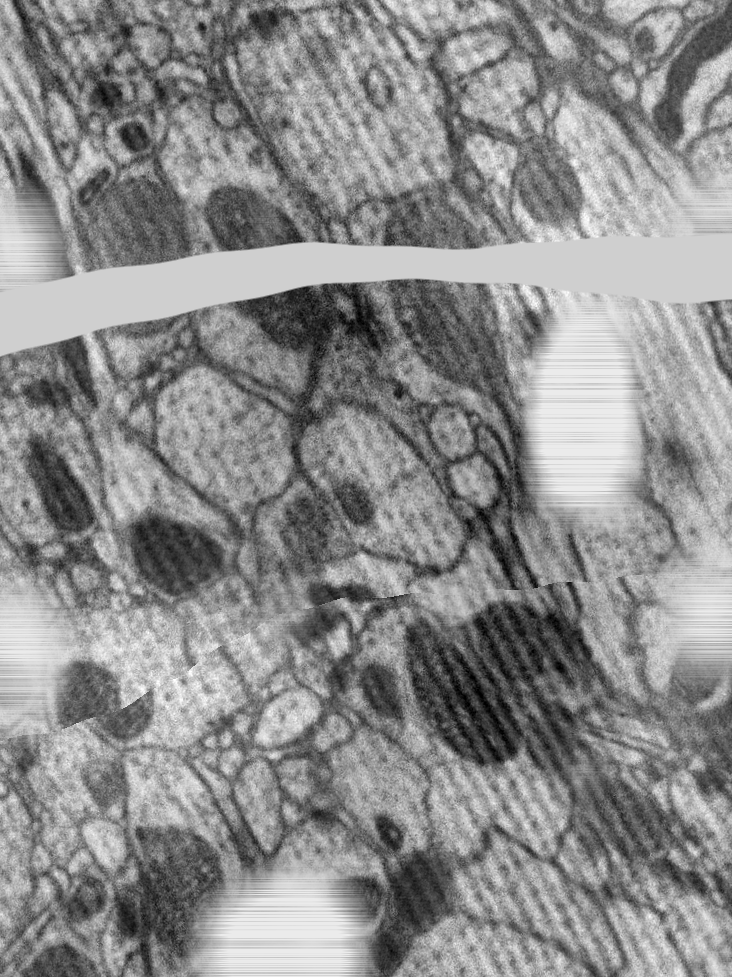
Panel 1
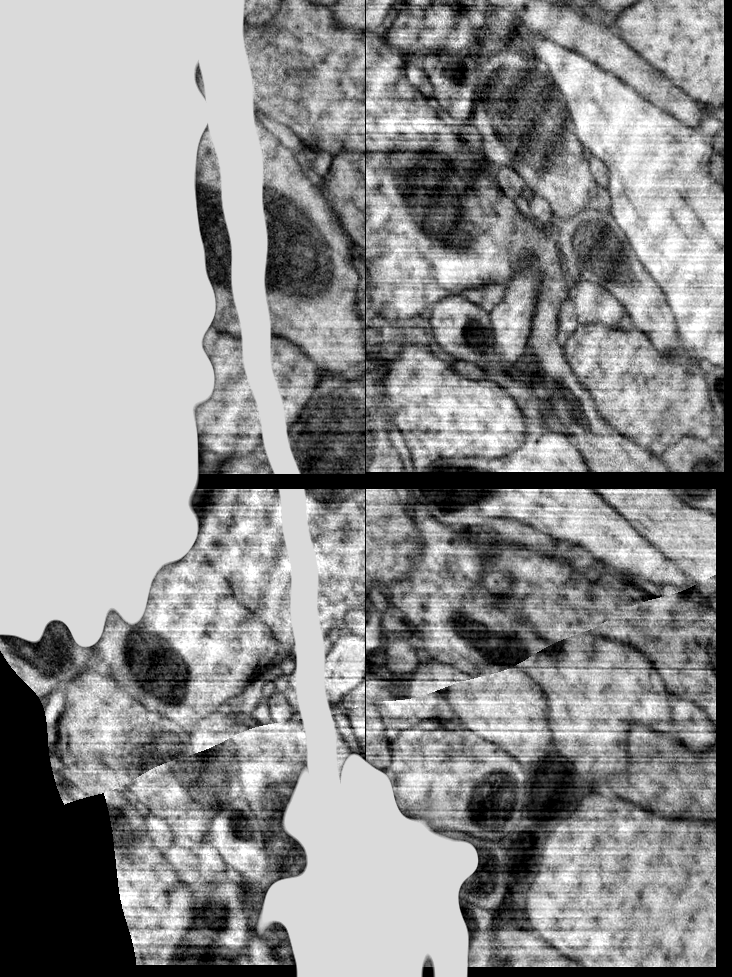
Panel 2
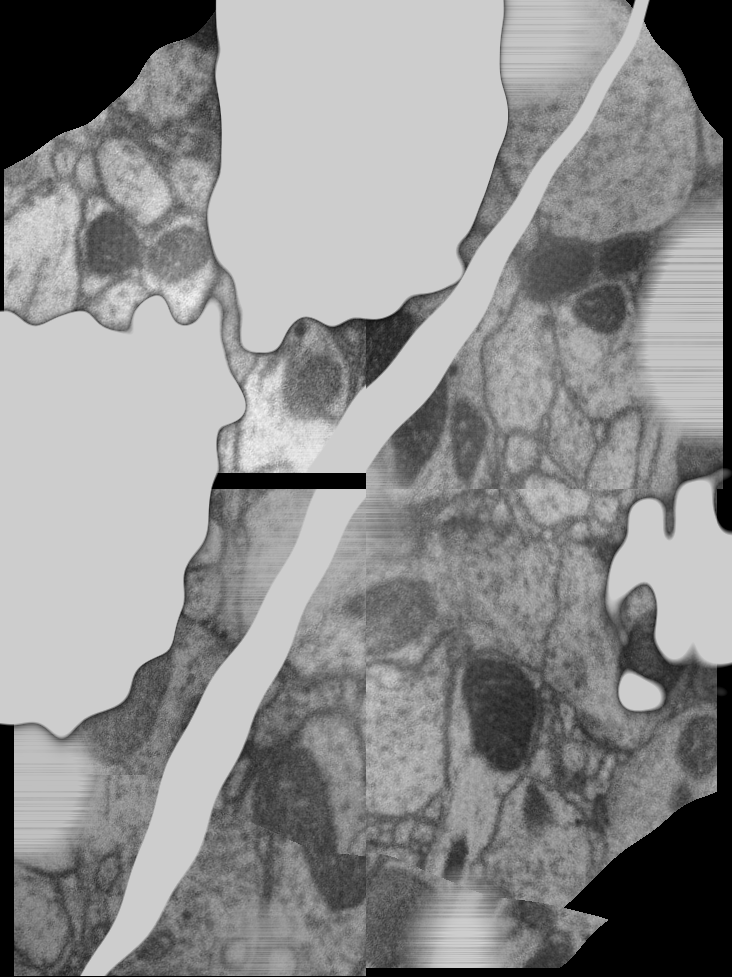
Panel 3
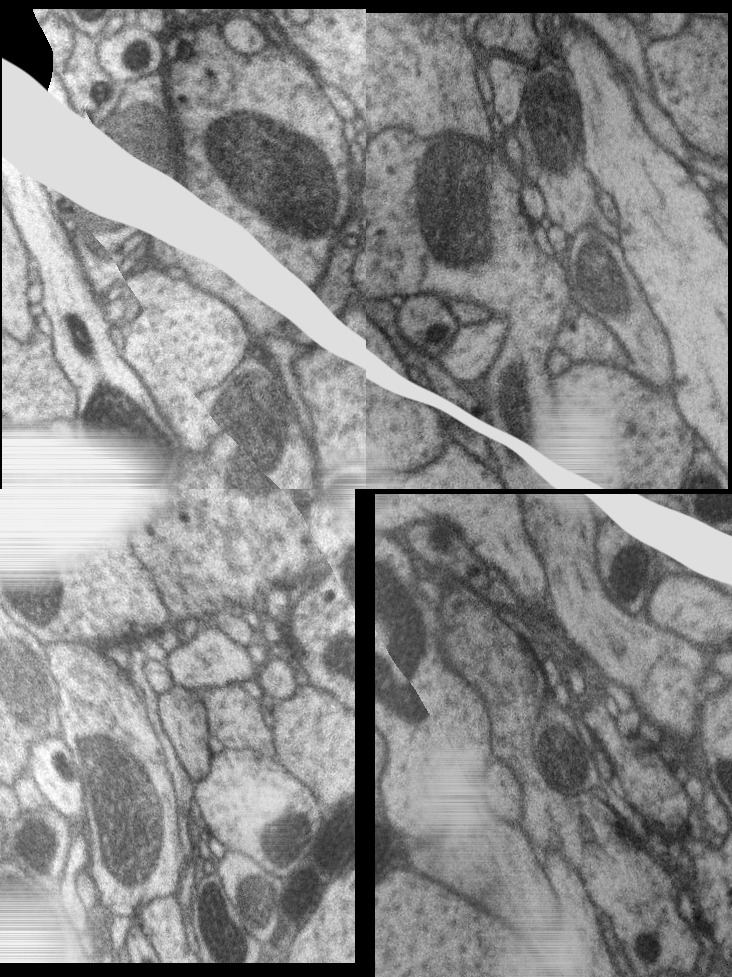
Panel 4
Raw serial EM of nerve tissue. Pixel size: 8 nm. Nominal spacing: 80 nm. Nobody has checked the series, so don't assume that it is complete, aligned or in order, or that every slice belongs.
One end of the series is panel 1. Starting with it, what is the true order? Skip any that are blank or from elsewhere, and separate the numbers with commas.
1, 3, 4, 2

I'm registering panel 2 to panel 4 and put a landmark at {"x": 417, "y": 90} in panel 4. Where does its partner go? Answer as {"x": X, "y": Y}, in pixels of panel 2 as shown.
{"x": 355, "y": 103}

